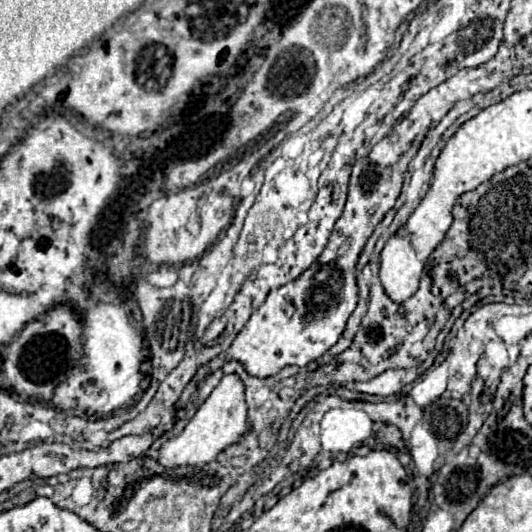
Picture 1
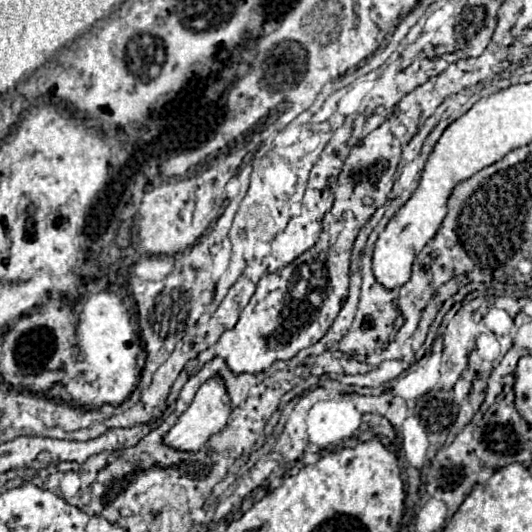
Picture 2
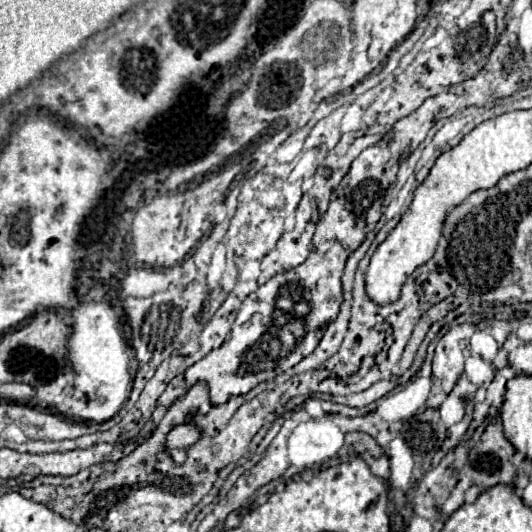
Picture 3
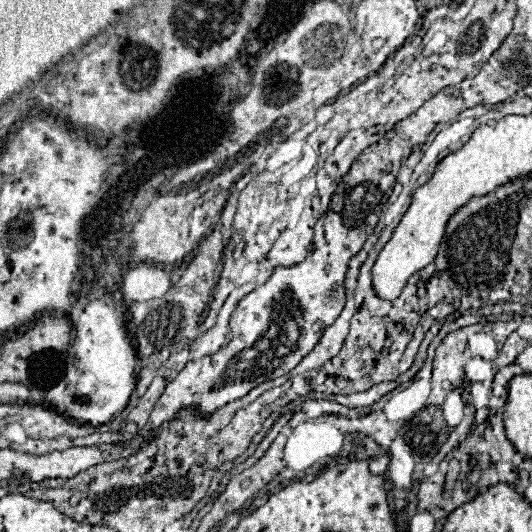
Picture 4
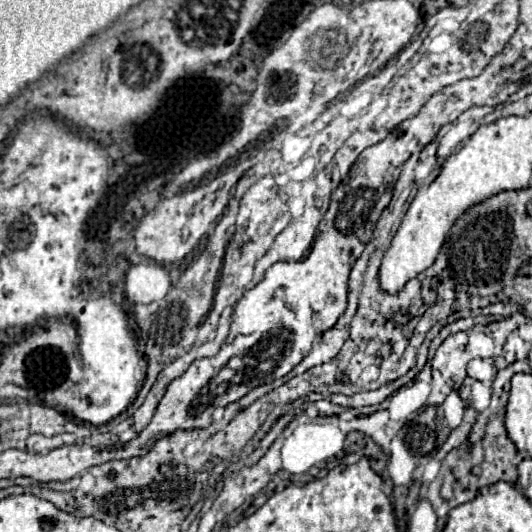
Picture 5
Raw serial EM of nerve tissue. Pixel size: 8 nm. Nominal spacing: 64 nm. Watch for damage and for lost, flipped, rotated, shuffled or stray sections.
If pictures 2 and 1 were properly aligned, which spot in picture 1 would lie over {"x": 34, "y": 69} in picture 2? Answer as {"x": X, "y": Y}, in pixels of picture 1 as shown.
{"x": 43, "y": 78}

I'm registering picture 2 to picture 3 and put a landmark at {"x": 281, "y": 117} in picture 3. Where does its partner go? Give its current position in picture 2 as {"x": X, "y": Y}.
{"x": 287, "y": 99}

